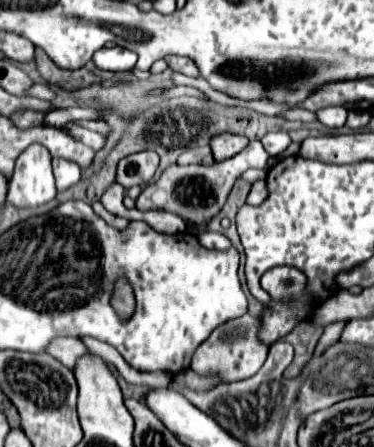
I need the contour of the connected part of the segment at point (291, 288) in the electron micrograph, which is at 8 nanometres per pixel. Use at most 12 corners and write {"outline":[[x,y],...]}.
{"outline":[[270,268],[260,286],[270,294],[258,316],[266,346],[286,336],[316,308],[306,276]]}

